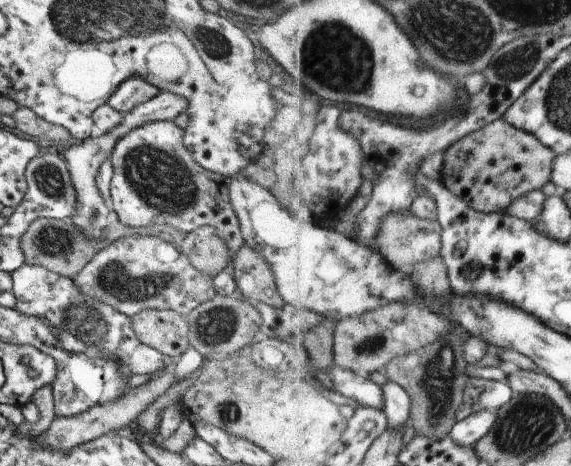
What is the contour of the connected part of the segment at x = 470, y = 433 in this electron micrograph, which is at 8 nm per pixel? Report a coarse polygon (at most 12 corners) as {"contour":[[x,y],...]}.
{"contour":[[480,410],[457,422],[451,435],[476,447],[497,424],[499,411]]}

